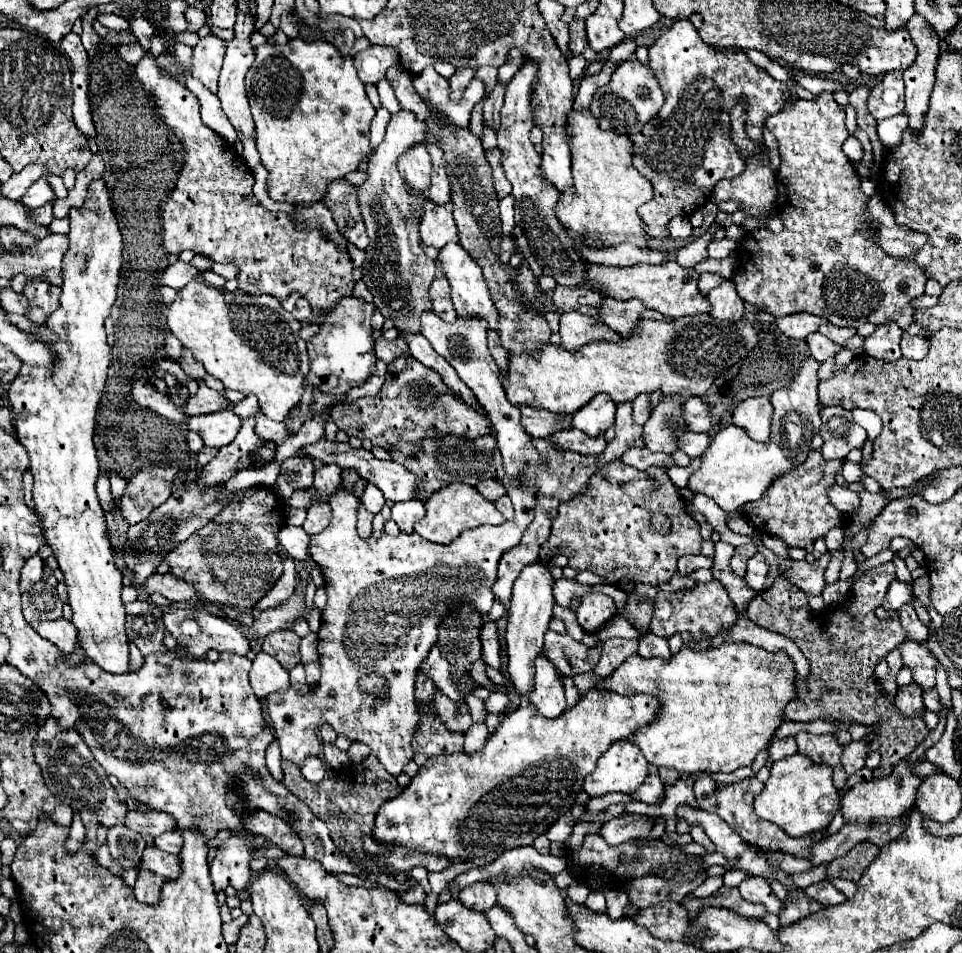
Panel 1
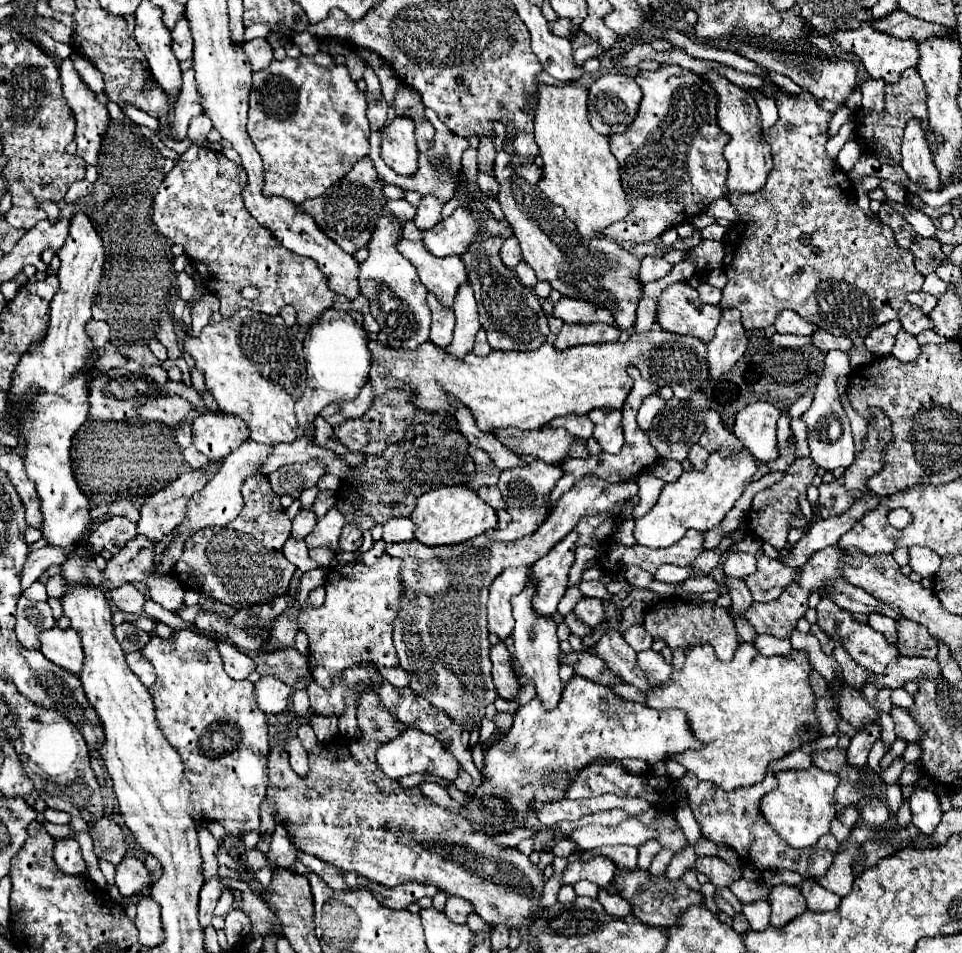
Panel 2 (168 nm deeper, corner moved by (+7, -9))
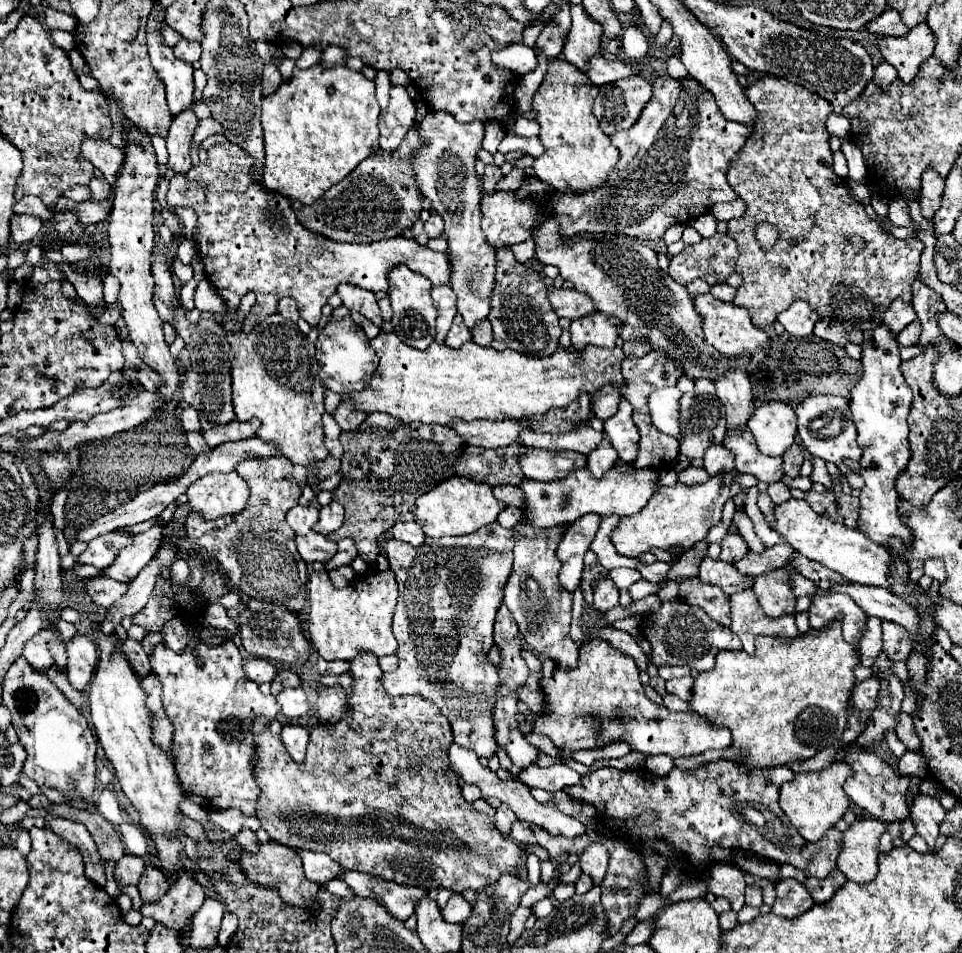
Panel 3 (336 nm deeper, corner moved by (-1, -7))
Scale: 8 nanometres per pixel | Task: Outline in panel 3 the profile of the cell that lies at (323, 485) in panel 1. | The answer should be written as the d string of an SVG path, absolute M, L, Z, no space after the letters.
M332 501L330 505L326 505L326 507L320 509L320 519L318 519L318 523L316 523L314 529L318 533L322 533L322 535L332 533L332 531L336 531L342 525L342 521L344 521L342 515L344 515L342 505L338 501Z

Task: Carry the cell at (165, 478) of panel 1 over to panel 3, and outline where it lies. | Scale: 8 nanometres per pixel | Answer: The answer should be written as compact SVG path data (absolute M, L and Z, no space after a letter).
M120 531L100 535L88 543L86 551L78 557L78 563L86 563L86 565L94 565L98 569L106 569L114 563L118 551L122 547L132 545L132 541L134 541L134 535L120 533Z

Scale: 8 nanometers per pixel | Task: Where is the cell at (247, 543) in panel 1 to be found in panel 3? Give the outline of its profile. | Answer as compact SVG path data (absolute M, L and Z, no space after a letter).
M272 457L264 461L246 459L236 467L236 471L250 487L250 499L244 513L226 515L224 519L214 521L190 517L186 525L188 537L216 559L228 581L242 589L248 597L290 607L298 613L306 601L308 573L306 563L294 545L296 535L286 523L288 509L298 505L300 497L300 489L292 483L292 463L286 457Z

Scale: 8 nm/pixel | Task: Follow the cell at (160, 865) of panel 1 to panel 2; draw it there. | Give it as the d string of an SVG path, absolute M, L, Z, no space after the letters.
M124 857L116 865L116 887L122 897L130 897L134 893L146 893L150 887L150 873L138 857Z

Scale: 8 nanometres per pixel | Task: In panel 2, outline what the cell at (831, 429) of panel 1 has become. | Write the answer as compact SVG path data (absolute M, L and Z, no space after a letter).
M828 351L826 353L826 371L816 387L814 401L810 409L802 415L802 421L806 423L808 429L808 447L810 447L810 457L812 461L822 467L822 469L838 469L838 467L850 467L854 461L854 437L850 429L850 421L840 405L838 391L836 391L836 377L844 375L850 371L850 361L846 351Z

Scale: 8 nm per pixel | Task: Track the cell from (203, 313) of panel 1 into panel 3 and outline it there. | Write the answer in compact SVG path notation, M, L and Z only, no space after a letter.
M280 313L268 315L262 323L258 323L250 333L236 331L226 335L230 345L232 359L232 403L236 411L236 419L244 421L250 417L258 417L262 421L260 431L256 433L260 439L268 443L276 443L284 457L292 463L308 465L312 459L324 459L324 431L322 431L322 415L324 415L324 389L318 377L318 361L314 345L304 337L296 323L284 319Z

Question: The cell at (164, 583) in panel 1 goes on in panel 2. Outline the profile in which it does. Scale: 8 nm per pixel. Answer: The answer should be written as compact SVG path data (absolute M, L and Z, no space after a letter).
M130 583L126 585L120 585L116 589L112 589L108 593L112 605L120 611L126 611L126 613L142 613L142 607L144 607L144 595Z

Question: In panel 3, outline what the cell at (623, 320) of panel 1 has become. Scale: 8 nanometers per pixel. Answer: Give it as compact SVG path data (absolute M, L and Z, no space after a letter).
M554 289L548 293L548 299L554 311L558 313L558 317L582 319L582 317L596 313L596 307L590 295L576 291L576 289Z

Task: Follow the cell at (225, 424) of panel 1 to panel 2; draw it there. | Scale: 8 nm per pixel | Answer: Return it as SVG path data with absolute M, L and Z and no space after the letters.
M198 415L194 419L194 447L208 459L220 459L250 437L248 423L232 415Z

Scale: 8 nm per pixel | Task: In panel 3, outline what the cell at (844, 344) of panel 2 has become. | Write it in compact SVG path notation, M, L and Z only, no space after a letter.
M820 319L820 321L816 323L816 327L814 327L814 333L816 333L820 339L830 341L830 343L840 345L840 347L844 347L844 345L848 345L848 343L860 345L862 339L864 339L860 331L850 331L850 333L848 333L848 331L844 331L844 329L838 327L838 325L830 325L828 319Z

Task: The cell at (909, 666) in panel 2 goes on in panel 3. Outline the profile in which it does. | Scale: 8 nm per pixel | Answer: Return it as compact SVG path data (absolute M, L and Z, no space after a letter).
M872 675L868 679L864 679L862 683L856 683L856 687L852 689L852 701L854 701L854 709L858 709L862 715L870 715L876 709L876 697L880 691L880 677Z

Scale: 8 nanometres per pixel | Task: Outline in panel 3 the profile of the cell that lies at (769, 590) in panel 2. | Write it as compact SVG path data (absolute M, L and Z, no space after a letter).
M710 557L702 559L698 577L704 583L720 587L726 595L738 593L742 589L752 589L752 585L754 585L754 577L752 575L744 575L734 565L724 563L724 561L712 561Z

